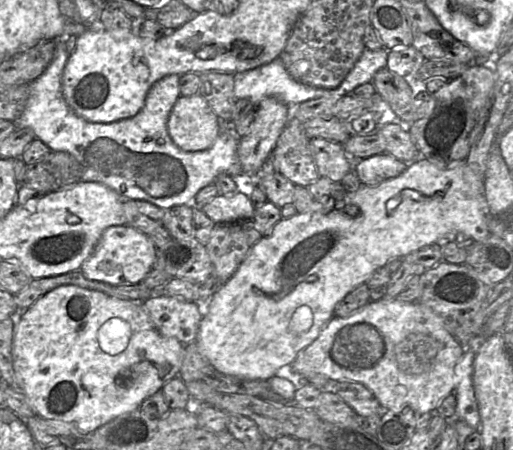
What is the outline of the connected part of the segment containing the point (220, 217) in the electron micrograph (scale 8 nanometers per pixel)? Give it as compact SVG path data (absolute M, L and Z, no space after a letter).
M242 188L232 195L219 194L199 207L216 224L250 220L256 209L249 198L247 188Z

